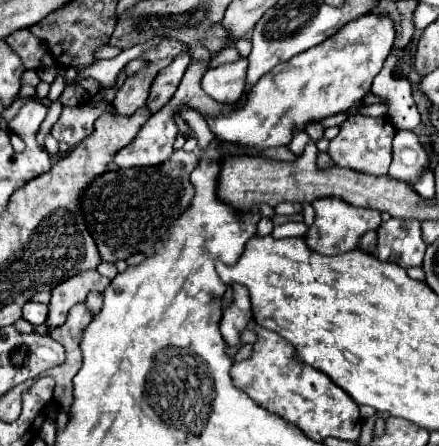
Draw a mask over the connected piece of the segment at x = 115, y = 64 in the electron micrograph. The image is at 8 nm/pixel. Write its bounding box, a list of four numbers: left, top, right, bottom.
[80,37,160,89]

